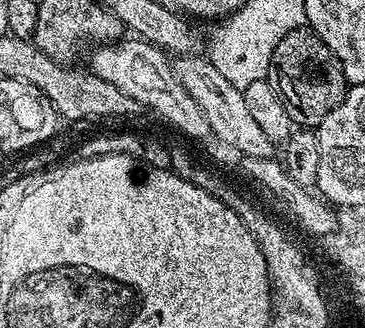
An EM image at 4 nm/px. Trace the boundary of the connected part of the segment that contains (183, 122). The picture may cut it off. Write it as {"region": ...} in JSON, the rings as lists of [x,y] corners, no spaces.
{"region":[[[139,38],[119,39],[113,44],[104,44],[93,49],[90,56],[89,71],[94,72],[104,82],[112,82],[116,90],[120,90],[128,98],[132,98],[143,109],[151,108],[162,120],[167,120],[178,132],[191,136],[194,140],[202,140],[211,135],[208,118],[204,118],[204,110],[196,106],[196,100],[176,78],[167,53],[156,45],[149,44]]]}

